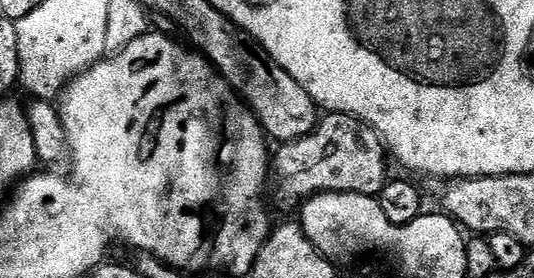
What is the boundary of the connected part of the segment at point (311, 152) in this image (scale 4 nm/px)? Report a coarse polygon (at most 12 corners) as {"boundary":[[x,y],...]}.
{"boundary":[[326,112],[272,156],[282,208],[321,192],[377,197],[388,148]]}

